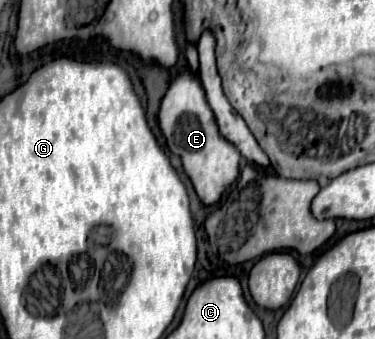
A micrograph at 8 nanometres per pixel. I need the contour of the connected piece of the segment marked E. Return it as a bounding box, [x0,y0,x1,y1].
[158,72,240,206]

